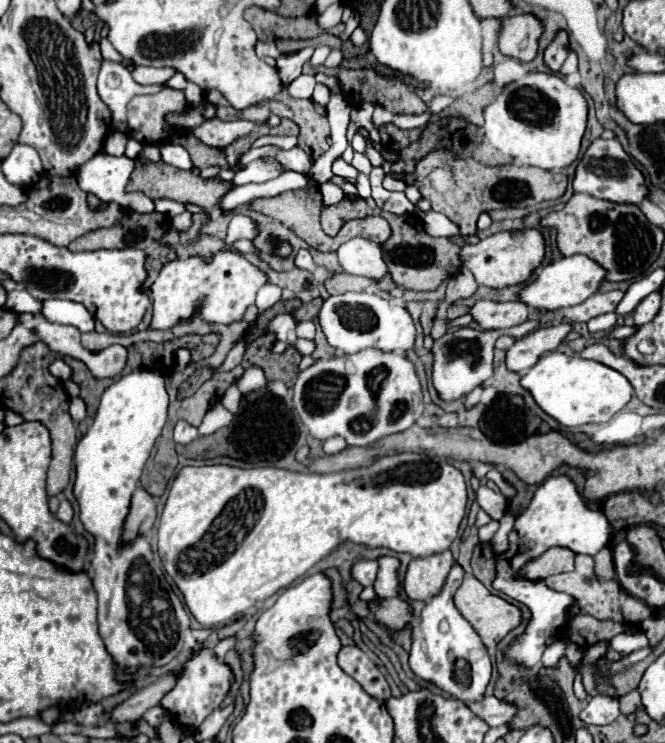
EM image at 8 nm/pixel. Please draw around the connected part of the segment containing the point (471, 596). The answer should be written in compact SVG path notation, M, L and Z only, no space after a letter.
M467 574L467 576L463 578L463 582L461 582L461 586L457 588L453 600L455 600L455 606L457 606L457 610L461 612L461 616L463 616L463 618L475 628L475 632L481 636L481 640L483 640L483 644L487 646L487 650L489 650L491 656L495 656L497 642L499 642L501 638L505 638L513 628L517 628L519 622L521 622L521 612L519 612L519 608L515 608L513 604L505 602L505 600L499 598L499 596L489 594L489 590L487 590L475 576L471 576L471 574Z

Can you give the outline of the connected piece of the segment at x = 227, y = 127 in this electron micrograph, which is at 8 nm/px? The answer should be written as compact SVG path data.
M217 118L205 120L205 124L197 126L193 130L193 134L207 146L215 146L215 148L225 148L231 142L235 142L237 138L247 136L253 130L253 122L249 120L233 120L233 122L223 122Z

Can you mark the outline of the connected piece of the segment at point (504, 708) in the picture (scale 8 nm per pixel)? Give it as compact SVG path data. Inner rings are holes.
M493 694L491 696L485 696L483 700L479 702L473 702L473 704L467 704L469 710L479 716L481 720L485 720L489 726L503 726L507 724L515 712L517 712L517 706L513 704L505 704L501 700L497 700Z

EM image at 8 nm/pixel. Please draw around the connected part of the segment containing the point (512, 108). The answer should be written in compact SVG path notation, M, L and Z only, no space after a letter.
M529 72L517 82L511 82L503 88L499 98L485 110L485 136L487 140L507 154L511 158L509 164L517 166L535 166L551 172L563 172L566 175L566 168L577 160L581 150L581 138L585 134L587 126L587 102L583 94L577 88L571 88L563 82L557 74L543 74L543 72Z

